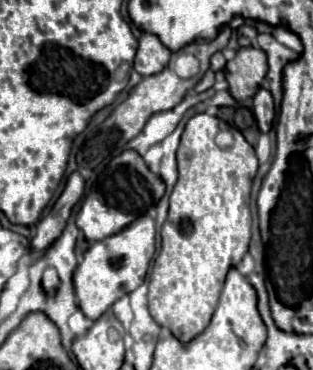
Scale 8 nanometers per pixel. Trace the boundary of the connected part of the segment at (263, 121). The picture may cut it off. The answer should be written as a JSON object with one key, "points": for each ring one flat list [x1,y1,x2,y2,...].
{"points":[[260,89,254,95,254,115,260,125,260,131,268,133,272,129,272,121,274,121,274,99,268,89]]}

